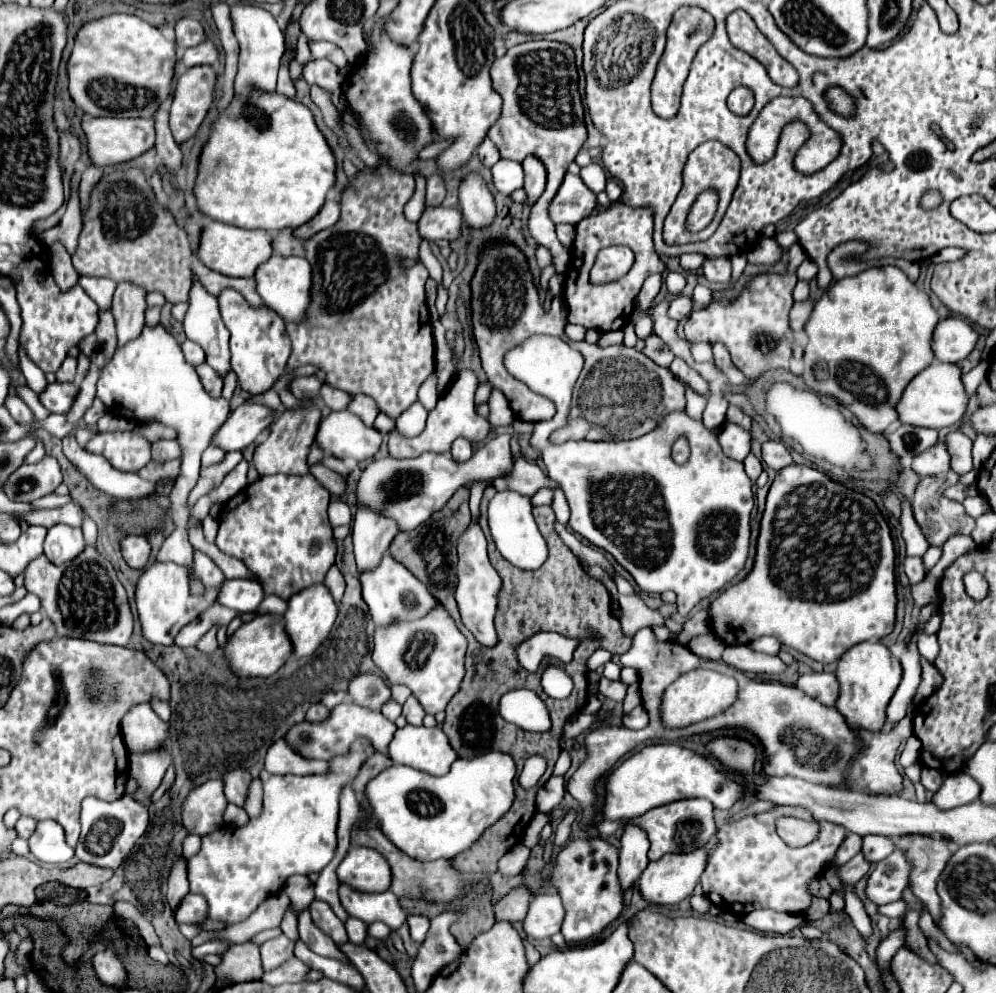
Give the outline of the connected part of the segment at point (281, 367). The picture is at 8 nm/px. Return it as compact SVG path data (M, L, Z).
M226 289L220 297L220 313L224 319L226 329L230 331L230 351L232 351L232 369L238 375L238 385L242 391L248 391L250 395L262 395L270 391L276 381L286 373L286 363L292 353L292 343L286 337L284 319L278 317L278 313L262 307L252 309L240 293L234 293L232 289Z

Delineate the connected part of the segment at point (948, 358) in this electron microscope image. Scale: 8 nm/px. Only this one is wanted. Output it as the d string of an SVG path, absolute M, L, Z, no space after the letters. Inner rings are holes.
M948 317L940 321L932 335L932 353L936 361L958 363L962 361L976 345L978 333L974 327L958 317Z

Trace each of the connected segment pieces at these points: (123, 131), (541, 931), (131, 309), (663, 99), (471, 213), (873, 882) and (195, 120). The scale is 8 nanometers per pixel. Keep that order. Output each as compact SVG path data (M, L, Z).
M84 117L82 131L88 143L90 161L98 167L116 165L122 161L130 161L150 147L154 147L154 119L150 117L136 117L136 119L120 119L120 117Z
M534 895L522 929L530 939L546 939L560 931L562 917L564 909L558 895Z
M118 283L118 289L114 293L114 305L112 315L116 321L116 333L118 333L118 347L124 347L126 343L134 341L142 329L144 329L144 301L142 289L126 283Z
M680 7L674 13L674 19L668 27L668 43L666 43L664 55L660 57L656 77L652 81L652 109L658 117L662 117L662 119L676 117L676 113L680 109L682 85L688 77L694 53L698 51L698 47L702 43L706 43L710 39L712 31L714 31L714 19L710 17L708 11L704 11L700 7Z
M468 175L460 185L460 211L468 229L488 229L496 217L494 197L480 175Z
M894 851L874 865L866 883L866 897L876 905L898 901L908 887L908 873L910 865L906 865L906 857Z
M190 67L180 79L172 97L170 129L176 143L196 135L210 105L216 75L212 67Z

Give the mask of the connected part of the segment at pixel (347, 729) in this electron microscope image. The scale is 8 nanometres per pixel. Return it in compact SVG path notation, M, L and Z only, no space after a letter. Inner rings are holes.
M344 701L344 703L336 705L324 721L312 723L312 721L304 719L304 721L292 725L288 729L288 733L284 735L284 741L288 743L288 747L292 747L298 755L302 755L306 759L330 761L338 755L348 755L350 747L356 739L368 739L376 753L388 753L388 745L394 737L394 731L396 731L396 725L392 721L388 721L382 713L364 709L350 701Z

